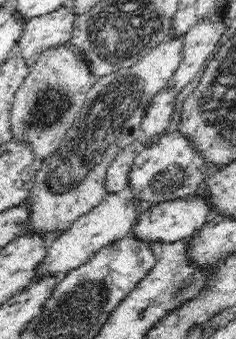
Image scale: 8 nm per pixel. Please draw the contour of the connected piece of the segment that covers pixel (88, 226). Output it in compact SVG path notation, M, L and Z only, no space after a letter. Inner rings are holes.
M107 192L105 198L96 207L76 219L66 231L48 244L48 255L38 265L36 277L48 274L63 276L87 262L100 249L130 235L132 227L138 223L138 205L135 200L128 192Z

